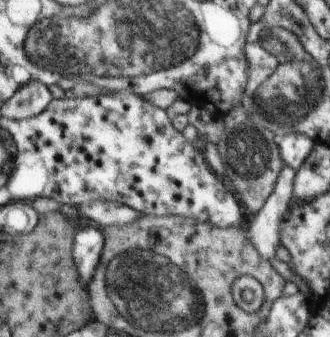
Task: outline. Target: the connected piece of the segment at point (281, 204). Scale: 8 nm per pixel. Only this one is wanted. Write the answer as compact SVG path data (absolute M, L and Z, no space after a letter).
M281 166L275 178L274 192L265 201L261 211L255 214L243 229L247 241L264 256L275 257L275 246L280 244L279 224L285 210L294 201L292 195L294 173L291 168Z

